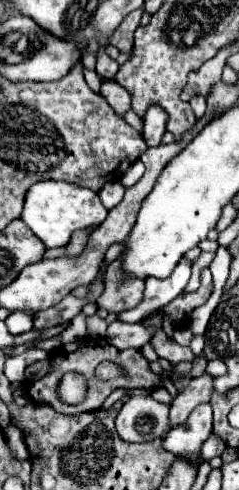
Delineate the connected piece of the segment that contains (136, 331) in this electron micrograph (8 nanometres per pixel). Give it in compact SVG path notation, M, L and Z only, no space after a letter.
M113 321L107 329L107 339L111 345L115 345L117 349L141 349L147 341L149 341L151 331L145 329L143 325L127 325L121 321Z

